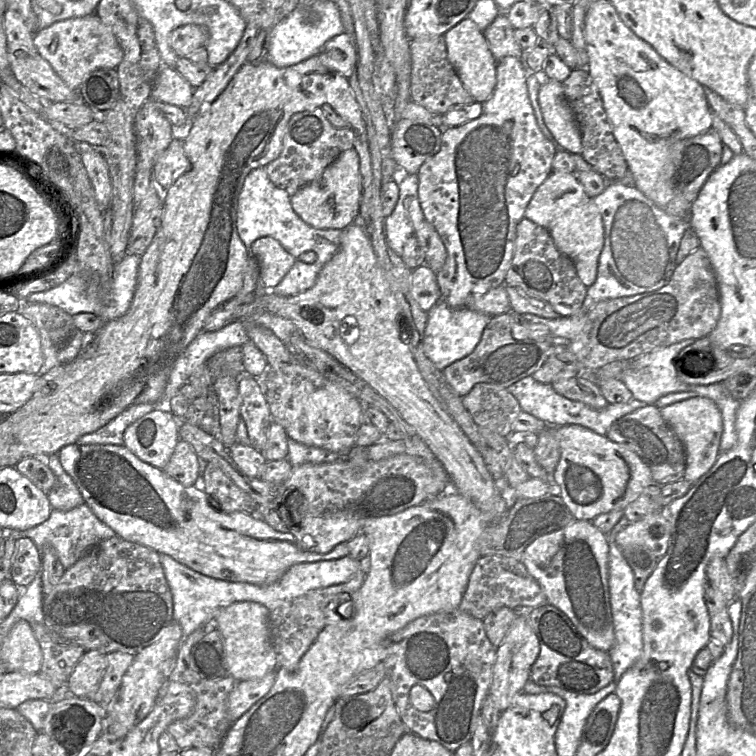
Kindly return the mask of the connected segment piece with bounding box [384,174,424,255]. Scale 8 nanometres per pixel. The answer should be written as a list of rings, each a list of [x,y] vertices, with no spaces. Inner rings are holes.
[[[408,174],[399,184],[399,198],[392,213],[385,218],[388,246],[401,255],[407,240],[419,230],[424,215],[418,199],[418,176]]]

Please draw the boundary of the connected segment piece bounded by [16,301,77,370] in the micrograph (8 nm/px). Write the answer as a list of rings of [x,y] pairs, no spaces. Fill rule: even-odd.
[[[23,303],[18,311],[36,327],[44,355],[44,370],[57,366],[58,352],[77,330],[73,316],[62,309],[44,303]]]

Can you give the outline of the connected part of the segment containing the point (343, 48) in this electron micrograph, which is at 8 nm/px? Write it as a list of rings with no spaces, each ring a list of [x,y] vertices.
[[[347,32],[333,37],[316,55],[323,65],[349,79],[356,70],[357,50],[355,40]]]

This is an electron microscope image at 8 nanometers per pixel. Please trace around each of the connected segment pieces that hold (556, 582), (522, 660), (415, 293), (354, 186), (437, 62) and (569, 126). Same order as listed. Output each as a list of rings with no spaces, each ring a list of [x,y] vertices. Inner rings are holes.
[[[573,520],[567,526],[531,542],[521,562],[540,584],[546,603],[564,612],[588,643],[609,652],[615,641],[609,599],[609,540],[592,521]]]
[[[525,610],[518,611],[519,614],[505,638],[496,647],[496,659],[493,665],[489,694],[483,701],[481,707],[480,715],[484,718],[490,734],[495,730],[501,712],[509,707],[517,694],[523,692],[523,687],[529,680],[530,668],[540,651],[539,639],[526,619]]]
[[[427,265],[412,270],[410,293],[419,307],[429,312],[439,301],[442,294],[437,281],[437,274]]]
[[[351,148],[340,154],[318,178],[293,194],[290,202],[294,212],[308,225],[317,229],[344,230],[357,217],[361,196],[359,156]]]
[[[444,35],[410,41],[410,58],[410,97],[412,101],[431,112],[442,115],[455,106],[475,102],[475,99],[464,87],[457,72],[448,60]]]
[[[549,79],[540,88],[539,104],[544,122],[560,150],[580,154],[581,133],[571,106],[565,95],[562,82]]]

